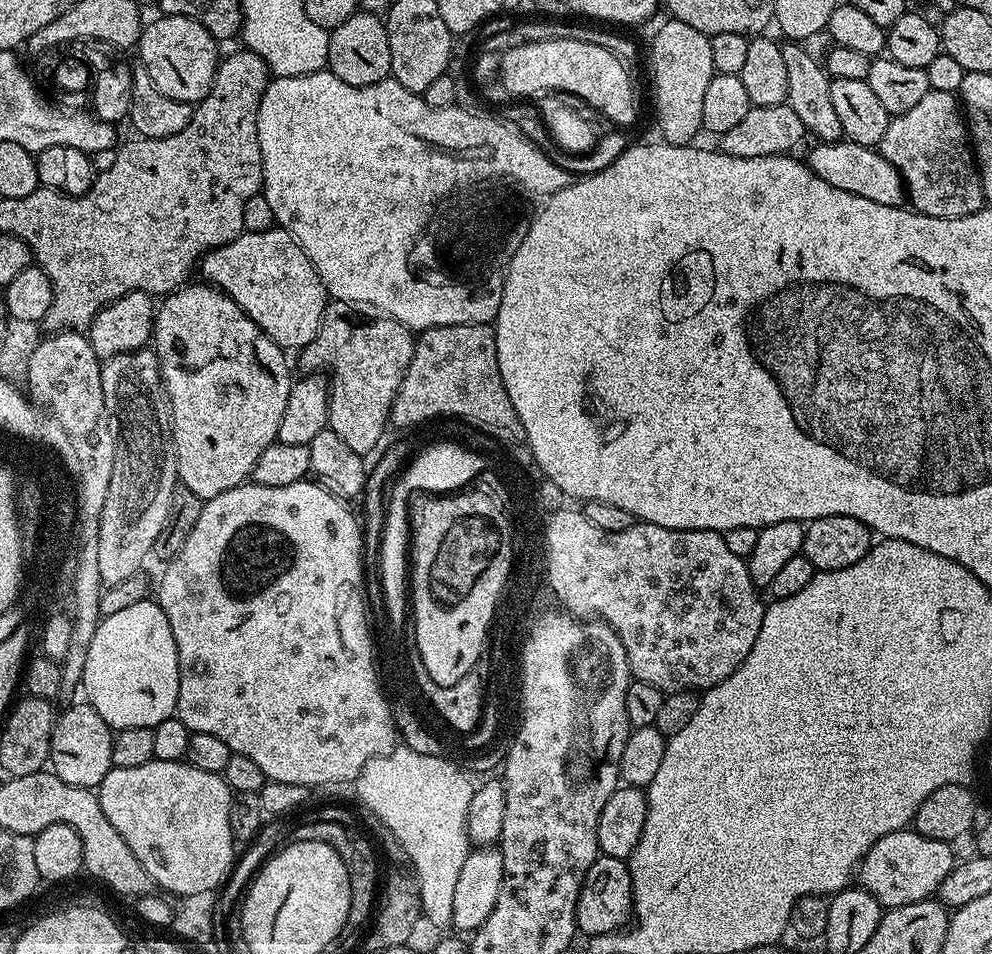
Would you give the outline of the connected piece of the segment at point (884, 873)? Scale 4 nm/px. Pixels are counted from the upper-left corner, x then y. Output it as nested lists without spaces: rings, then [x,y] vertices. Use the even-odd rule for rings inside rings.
[[[914,830],[886,834],[870,846],[860,861],[858,884],[877,899],[884,910],[906,906],[910,902],[922,902],[939,893],[942,878],[958,862],[952,853],[953,845],[946,840],[926,838]]]

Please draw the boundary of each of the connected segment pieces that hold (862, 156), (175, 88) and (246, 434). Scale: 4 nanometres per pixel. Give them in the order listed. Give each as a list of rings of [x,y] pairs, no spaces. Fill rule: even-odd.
[[[847,138],[835,142],[820,142],[815,146],[817,148],[806,156],[806,163],[814,170],[814,174],[818,174],[822,182],[830,182],[832,188],[846,190],[850,196],[870,198],[870,202],[878,202],[878,206],[899,208],[905,203],[904,179],[875,147]]]
[[[161,15],[159,19],[140,33],[139,63],[166,98],[195,106],[206,98],[216,77],[216,66],[222,59],[222,52],[216,49],[219,48],[218,41],[212,37],[210,30],[206,30],[206,26],[185,16]]]
[[[206,282],[192,283],[185,283],[175,292],[163,297],[156,313],[154,351],[157,358],[160,359],[160,373],[164,379],[166,399],[170,405],[172,441],[176,447],[176,475],[179,483],[185,484],[190,490],[194,490],[194,494],[198,494],[198,498],[203,502],[222,494],[226,490],[234,490],[239,484],[245,483],[251,477],[262,450],[266,450],[270,445],[277,443],[278,422],[282,422],[282,414],[286,411],[286,398],[290,394],[294,380],[293,377],[288,377],[288,360],[284,357],[287,356],[285,349],[279,348],[225,292]]]

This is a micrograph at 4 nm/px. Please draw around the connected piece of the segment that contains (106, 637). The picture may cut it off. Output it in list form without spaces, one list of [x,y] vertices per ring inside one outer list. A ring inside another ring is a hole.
[[[151,599],[134,602],[134,606],[126,606],[126,610],[118,610],[100,620],[86,657],[82,691],[88,695],[85,696],[87,703],[92,705],[92,709],[105,720],[109,728],[154,729],[158,722],[166,722],[166,718],[175,716],[179,681],[180,667],[174,634],[159,603]]]

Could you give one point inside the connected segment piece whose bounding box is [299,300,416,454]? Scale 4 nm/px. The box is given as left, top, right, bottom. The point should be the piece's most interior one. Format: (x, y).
(369, 358)

